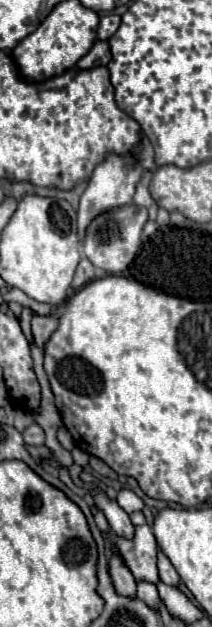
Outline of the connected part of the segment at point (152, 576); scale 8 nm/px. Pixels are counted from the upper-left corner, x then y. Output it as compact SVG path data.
M147 524L137 526L135 528L135 536L131 540L119 538L117 540L119 552L125 560L125 564L129 566L129 570L133 572L135 580L149 580L149 582L157 582L157 560L155 560L155 536L151 532L151 528Z

